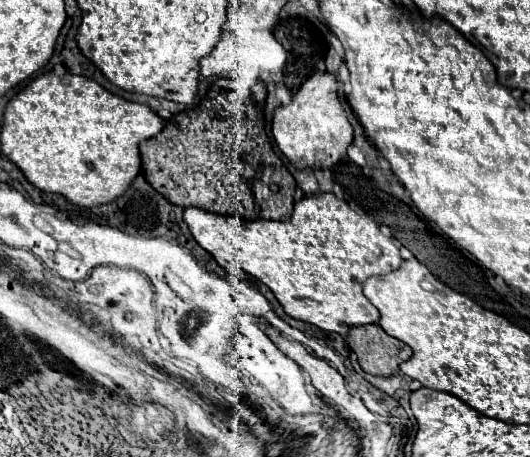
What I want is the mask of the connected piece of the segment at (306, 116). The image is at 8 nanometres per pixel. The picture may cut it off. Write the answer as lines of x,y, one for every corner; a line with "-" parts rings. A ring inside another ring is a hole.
330,72
312,74
300,86
298,94
292,98
288,106
276,108
274,120
272,120
272,134
282,154
298,170
312,170
312,168
324,168
324,166
332,168
342,158
346,158
346,150
354,140
354,132
338,100
336,76

